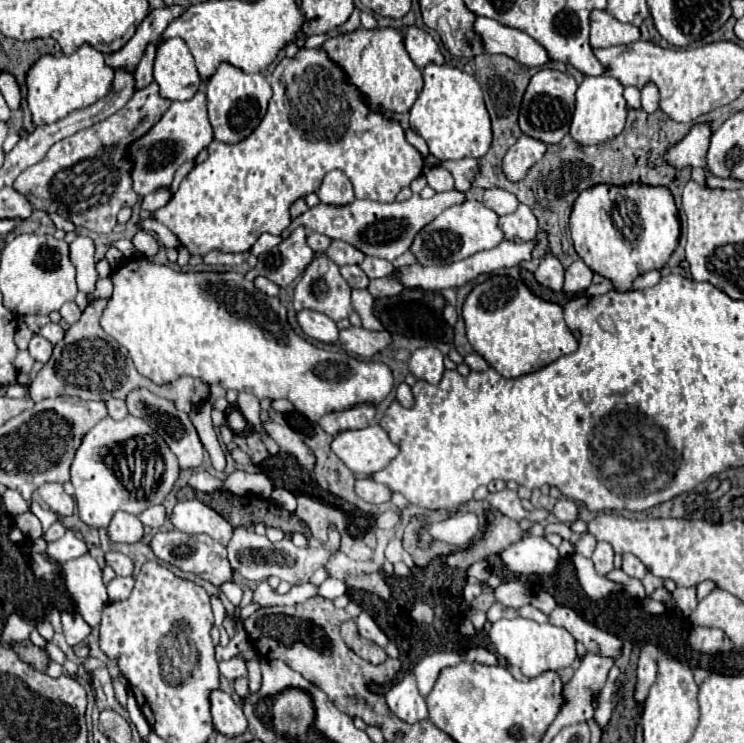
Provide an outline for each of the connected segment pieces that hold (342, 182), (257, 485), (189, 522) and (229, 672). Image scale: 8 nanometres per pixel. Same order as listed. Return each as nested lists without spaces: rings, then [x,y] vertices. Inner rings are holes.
[[[330,171],[322,179],[322,185],[318,189],[318,197],[322,203],[334,203],[334,205],[350,203],[350,201],[354,201],[352,183],[342,171]]]
[[[236,470],[224,482],[224,488],[236,495],[244,495],[244,493],[254,493],[260,497],[270,497],[272,493],[272,483],[264,473],[251,473]]]
[[[198,499],[176,503],[170,521],[178,531],[206,533],[222,545],[226,545],[234,533],[234,527],[222,515]]]
[[[232,657],[228,661],[220,661],[220,675],[224,675],[226,679],[238,679],[238,677],[246,677],[246,665],[240,657]]]

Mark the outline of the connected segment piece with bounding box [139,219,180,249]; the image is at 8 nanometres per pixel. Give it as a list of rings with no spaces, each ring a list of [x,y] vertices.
[[[141,219],[139,228],[154,234],[165,248],[176,248],[180,245],[179,239],[163,224],[155,219]]]

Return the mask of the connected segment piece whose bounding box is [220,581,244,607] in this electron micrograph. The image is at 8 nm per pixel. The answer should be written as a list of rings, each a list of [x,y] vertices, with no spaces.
[[[224,581],[222,585],[220,585],[220,591],[228,597],[228,601],[232,603],[232,605],[240,605],[240,601],[242,601],[242,589],[236,585],[236,583],[232,583],[232,581]]]

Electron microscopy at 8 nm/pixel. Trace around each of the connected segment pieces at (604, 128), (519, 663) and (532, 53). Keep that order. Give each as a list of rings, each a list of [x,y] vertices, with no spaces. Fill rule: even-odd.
[[[608,75],[584,77],[582,85],[576,91],[576,109],[570,125],[570,135],[574,137],[574,141],[578,141],[580,145],[598,145],[622,133],[626,111],[628,111],[622,91],[624,91],[622,83],[614,77],[608,77]]]
[[[500,619],[492,625],[488,633],[498,655],[504,657],[510,665],[518,667],[526,677],[538,677],[546,671],[560,671],[576,659],[576,639],[564,629],[552,623],[536,623],[532,619]]]
[[[488,17],[474,19],[474,31],[482,39],[486,53],[502,53],[526,67],[540,67],[550,61],[548,53],[524,31],[506,27]]]

